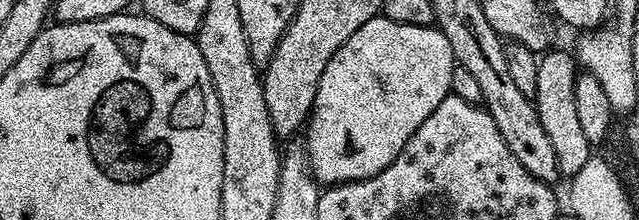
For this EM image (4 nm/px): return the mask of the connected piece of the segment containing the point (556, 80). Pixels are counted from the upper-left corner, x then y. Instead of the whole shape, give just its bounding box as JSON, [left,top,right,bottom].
[532,49,592,177]

